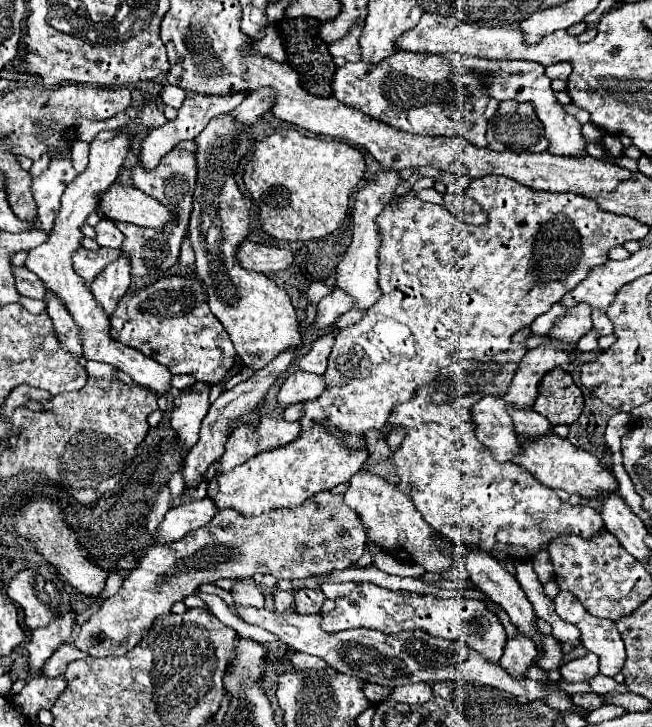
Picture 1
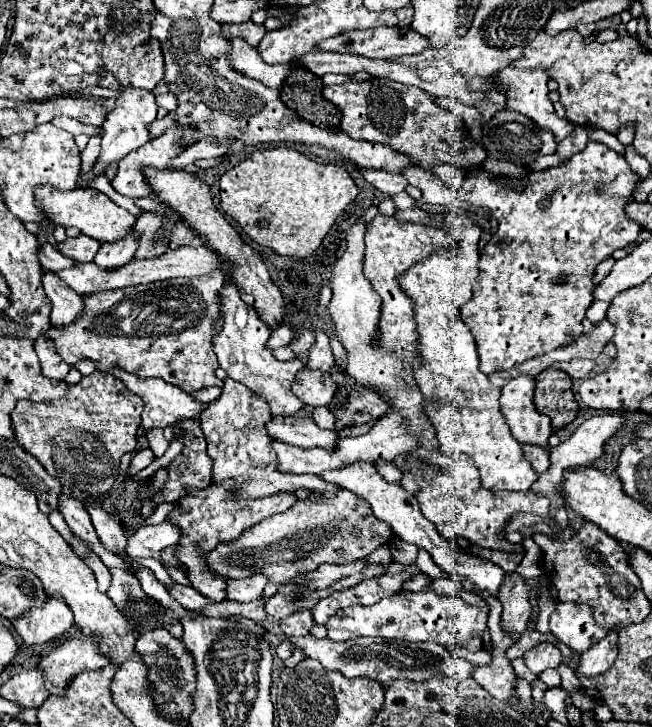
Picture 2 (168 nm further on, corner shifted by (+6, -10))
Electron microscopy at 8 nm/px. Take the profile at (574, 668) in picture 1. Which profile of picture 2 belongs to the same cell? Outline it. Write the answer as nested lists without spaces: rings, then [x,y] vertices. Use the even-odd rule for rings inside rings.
[[[617,629],[609,631],[605,639],[601,639],[597,645],[593,645],[589,651],[585,651],[577,663],[577,675],[579,677],[591,677],[591,675],[603,675],[617,657]]]

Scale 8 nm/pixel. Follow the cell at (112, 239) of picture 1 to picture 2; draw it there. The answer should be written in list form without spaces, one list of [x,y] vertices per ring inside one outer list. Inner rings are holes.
[[[79,235],[79,237],[73,237],[73,239],[67,239],[65,243],[59,243],[59,251],[75,261],[81,261],[81,263],[89,263],[95,253],[99,251],[101,247],[101,241],[97,239],[89,239],[87,235]]]

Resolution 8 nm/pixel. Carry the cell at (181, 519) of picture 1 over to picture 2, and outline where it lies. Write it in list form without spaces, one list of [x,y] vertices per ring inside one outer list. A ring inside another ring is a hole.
[[[163,521],[159,525],[141,525],[127,541],[127,553],[131,557],[143,559],[143,557],[159,557],[159,553],[177,543],[177,535],[181,535],[181,531],[177,531],[177,527],[173,527],[173,523]]]

